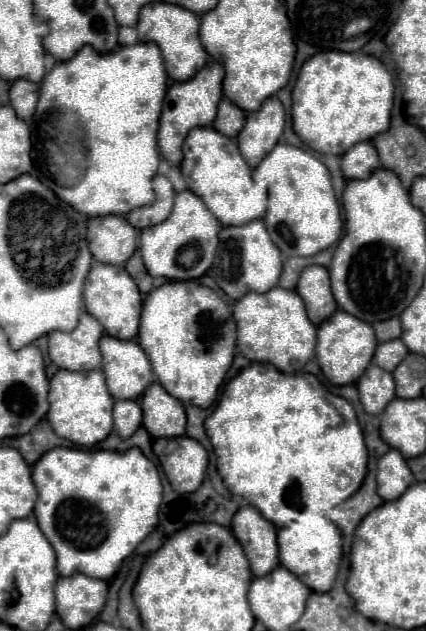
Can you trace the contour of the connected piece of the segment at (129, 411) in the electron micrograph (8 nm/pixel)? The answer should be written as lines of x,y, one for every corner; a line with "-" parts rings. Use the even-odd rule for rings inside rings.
116,402
114,404
114,428
122,438
130,438
142,424
142,408
138,402

